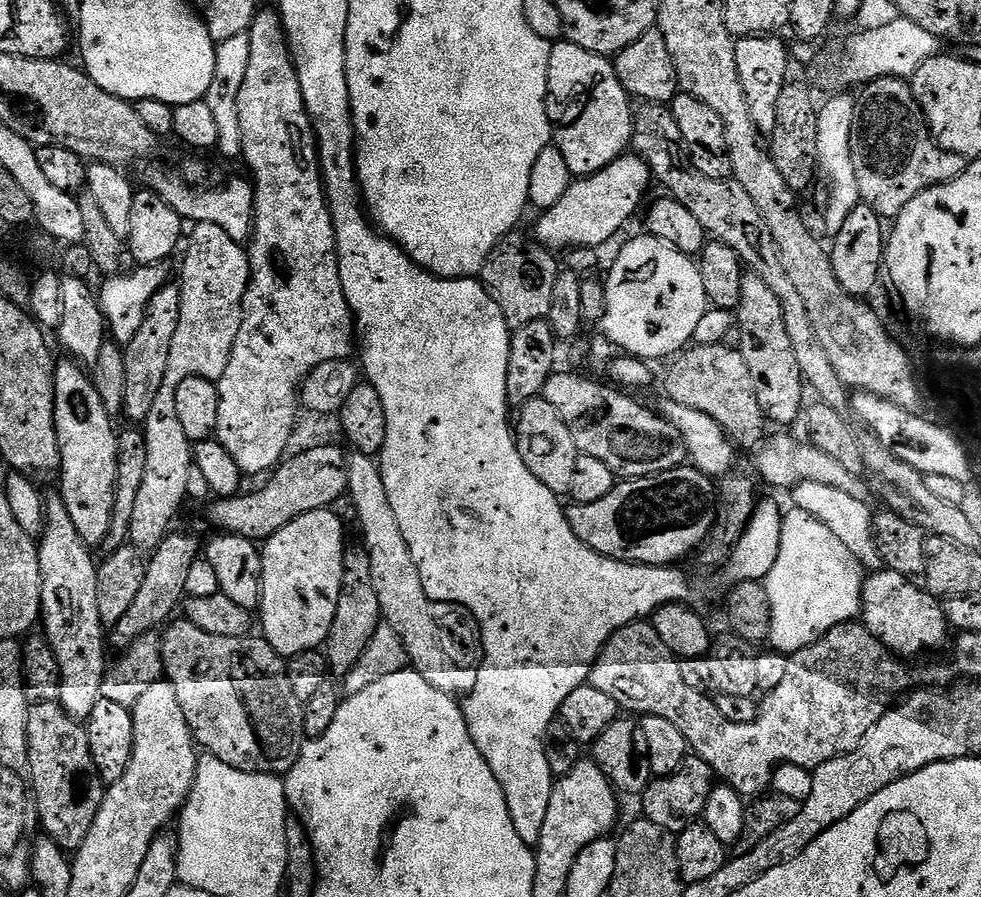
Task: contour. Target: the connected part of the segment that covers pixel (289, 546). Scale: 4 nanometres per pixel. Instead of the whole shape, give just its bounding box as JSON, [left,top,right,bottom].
[258,508,344,658]

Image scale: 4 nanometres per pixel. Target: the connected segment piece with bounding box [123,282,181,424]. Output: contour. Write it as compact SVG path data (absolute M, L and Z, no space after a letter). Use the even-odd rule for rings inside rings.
M168 282L156 292L148 303L142 326L138 334L126 345L126 389L123 399L123 415L140 424L149 416L158 390L166 376L166 367L170 358L170 347L174 333L178 328L178 318L181 317L181 292L177 283ZM173 283L173 284L172 284Z

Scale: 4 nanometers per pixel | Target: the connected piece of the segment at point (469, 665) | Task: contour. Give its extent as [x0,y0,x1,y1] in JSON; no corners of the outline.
[349,453,484,698]

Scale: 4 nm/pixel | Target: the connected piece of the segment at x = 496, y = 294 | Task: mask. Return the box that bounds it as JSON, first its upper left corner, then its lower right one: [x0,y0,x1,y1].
[478,234,562,328]

